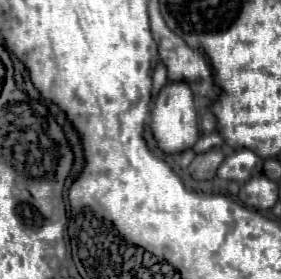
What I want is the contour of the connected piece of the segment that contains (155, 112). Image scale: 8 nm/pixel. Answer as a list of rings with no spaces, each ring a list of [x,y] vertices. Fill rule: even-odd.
[[[166,82],[166,86],[162,88],[162,93],[158,95],[154,101],[152,108],[152,132],[154,138],[158,140],[158,146],[168,152],[180,152],[184,148],[192,148],[200,136],[198,130],[198,120],[194,110],[194,96],[190,86],[186,82]]]

